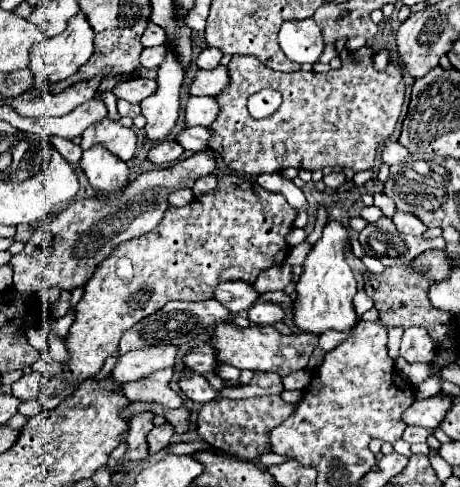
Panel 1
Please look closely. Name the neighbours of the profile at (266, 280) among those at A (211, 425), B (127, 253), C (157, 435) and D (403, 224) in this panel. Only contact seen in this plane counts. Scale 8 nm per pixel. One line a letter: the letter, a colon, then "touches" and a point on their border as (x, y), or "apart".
A: apart
B: touches (266, 270)
C: apart
D: apart

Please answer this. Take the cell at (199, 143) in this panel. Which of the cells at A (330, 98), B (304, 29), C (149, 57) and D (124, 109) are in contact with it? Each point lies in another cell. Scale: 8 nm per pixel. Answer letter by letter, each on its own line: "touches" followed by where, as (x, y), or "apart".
A: touches (209, 137)
B: apart
C: apart
D: apart

